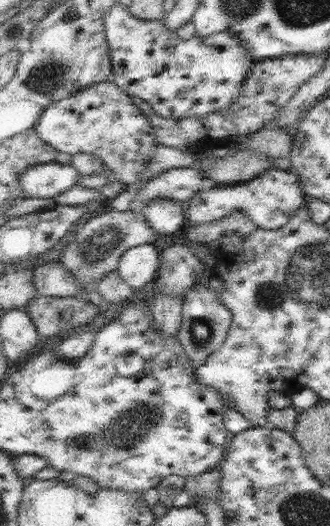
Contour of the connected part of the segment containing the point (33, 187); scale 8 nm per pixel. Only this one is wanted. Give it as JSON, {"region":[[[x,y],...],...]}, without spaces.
{"region":[[[51,161],[35,165],[22,177],[26,197],[55,198],[80,181],[80,169],[72,164]]]}

